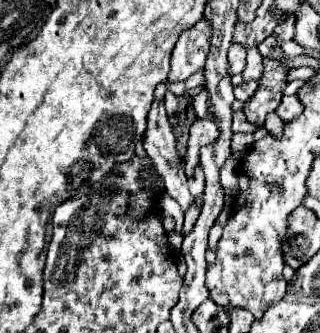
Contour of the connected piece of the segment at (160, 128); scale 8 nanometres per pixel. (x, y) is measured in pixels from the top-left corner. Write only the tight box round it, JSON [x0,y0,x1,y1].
[144,95,194,211]

